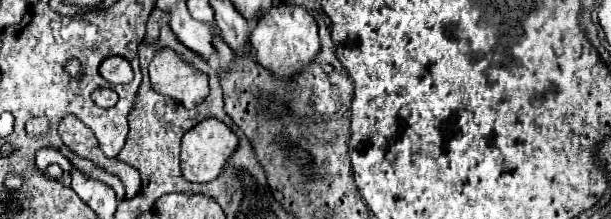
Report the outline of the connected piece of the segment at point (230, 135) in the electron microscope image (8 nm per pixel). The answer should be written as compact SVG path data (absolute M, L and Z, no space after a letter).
M206 119L206 121L198 123L181 140L180 165L182 175L188 181L196 181L196 183L214 181L216 169L224 169L228 157L232 155L232 151L236 151L236 147L238 147L238 137L222 121Z

